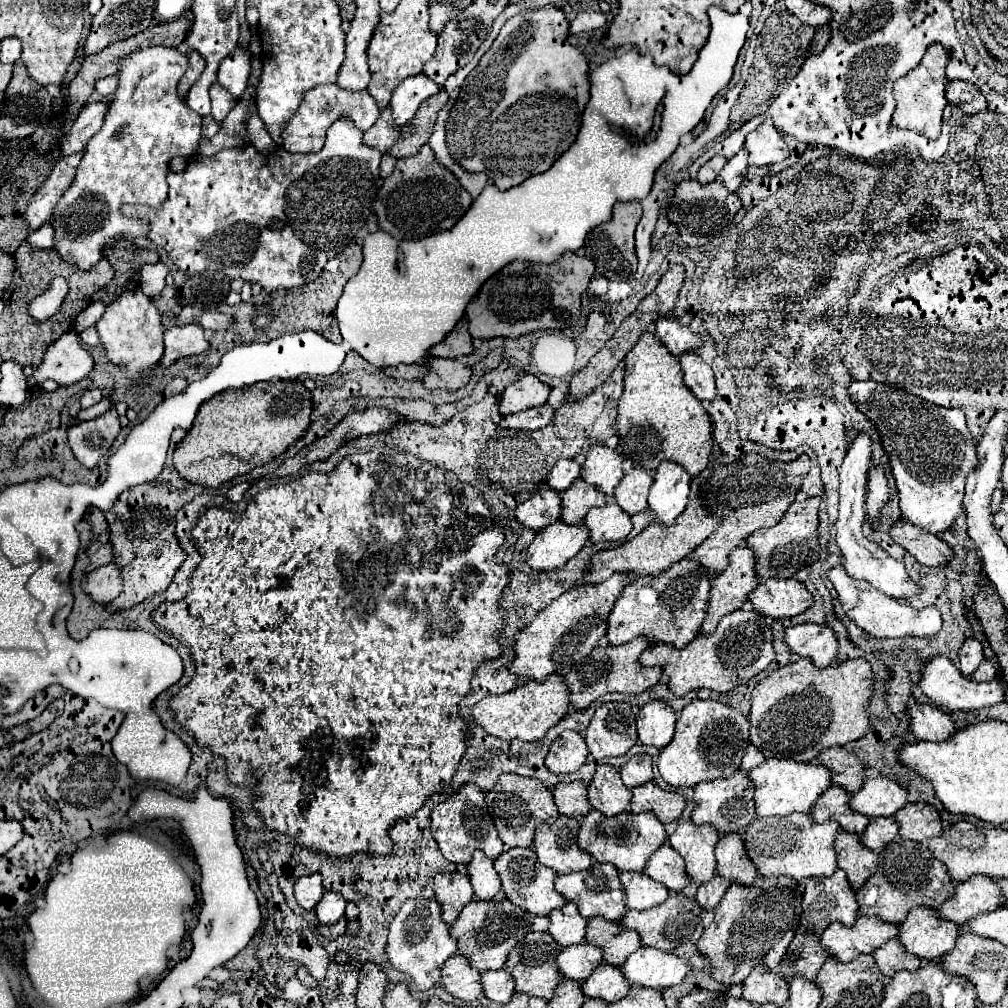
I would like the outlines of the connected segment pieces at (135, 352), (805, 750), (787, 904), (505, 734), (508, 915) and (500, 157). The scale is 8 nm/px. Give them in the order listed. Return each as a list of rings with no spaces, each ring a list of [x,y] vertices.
[[[125,291],[117,297],[107,309],[105,315],[97,321],[97,331],[101,345],[107,349],[111,363],[125,367],[131,379],[139,379],[151,367],[155,367],[163,355],[163,325],[159,311],[143,295],[143,291]]]
[[[807,657],[783,665],[753,689],[753,703],[749,713],[751,743],[757,745],[765,753],[765,757],[791,757],[797,761],[813,761],[823,749],[853,743],[855,733],[871,731],[873,715],[869,711],[869,703],[873,699],[875,683],[877,679],[873,675],[873,669],[865,659],[849,659],[845,663],[829,665],[823,669],[815,669],[815,665],[807,661]]]
[[[757,877],[755,885],[731,885],[721,899],[721,905],[715,909],[715,921],[703,931],[697,947],[703,955],[709,957],[713,965],[713,977],[725,985],[741,983],[757,965],[773,969],[785,955],[803,915],[803,889],[791,877]]]
[[[553,673],[543,683],[527,681],[513,691],[507,691],[501,695],[487,695],[473,707],[473,719],[489,735],[495,735],[501,739],[537,741],[545,737],[545,733],[569,713],[569,707],[571,707],[571,701],[567,701],[567,685],[563,685],[563,675]]]
[[[507,897],[503,899],[491,899],[491,901],[479,901],[471,899],[457,921],[449,927],[451,937],[459,941],[459,953],[469,957],[471,965],[475,969],[489,971],[489,969],[503,969],[507,963],[507,953],[529,933],[529,925],[533,923],[533,915],[525,913],[525,909],[519,909],[519,905],[511,905]]]
[[[545,5],[545,7],[539,7],[539,9],[525,9],[523,13],[517,13],[515,17],[511,17],[501,27],[501,31],[499,31],[497,39],[493,41],[491,49],[481,57],[479,65],[465,79],[465,83],[461,87],[461,93],[459,93],[459,99],[455,101],[455,105],[451,109],[451,115],[449,115],[449,121],[447,121],[447,145],[449,145],[449,151],[451,151],[451,155],[467,171],[485,173],[493,181],[493,185],[497,185],[501,191],[511,189],[515,185],[521,185],[531,175],[545,173],[573,145],[573,141],[577,139],[579,127],[581,127],[583,109],[585,109],[585,105],[589,101],[589,87],[591,87],[591,81],[589,81],[589,63],[587,63],[585,55],[575,45],[569,43],[569,23],[567,23],[563,11],[557,9],[557,7],[553,7],[553,5]]]

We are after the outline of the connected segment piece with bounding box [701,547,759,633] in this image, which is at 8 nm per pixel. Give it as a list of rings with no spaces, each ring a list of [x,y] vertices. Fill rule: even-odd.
[[[737,547],[731,551],[729,567],[711,583],[711,603],[707,617],[701,625],[703,633],[711,633],[721,617],[737,611],[747,601],[749,593],[759,585],[755,573],[755,553],[749,547]]]

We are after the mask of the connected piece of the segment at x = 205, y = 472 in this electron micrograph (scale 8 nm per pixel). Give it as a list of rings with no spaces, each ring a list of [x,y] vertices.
[[[263,381],[251,387],[223,391],[199,407],[193,427],[175,449],[173,465],[177,467],[179,475],[191,483],[219,487],[221,483],[233,479],[235,475],[245,475],[255,467],[273,461],[287,447],[291,447],[307,431],[311,423],[311,413],[313,413],[311,393],[299,381]]]

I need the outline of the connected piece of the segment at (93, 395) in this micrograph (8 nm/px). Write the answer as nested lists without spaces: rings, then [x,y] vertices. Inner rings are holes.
[[[89,389],[89,391],[85,391],[83,395],[81,395],[81,399],[79,399],[79,403],[81,403],[81,409],[87,409],[87,407],[91,407],[91,405],[95,405],[95,403],[99,403],[101,401],[101,391],[99,389]]]

